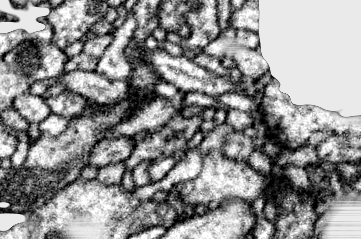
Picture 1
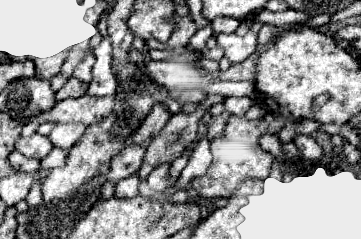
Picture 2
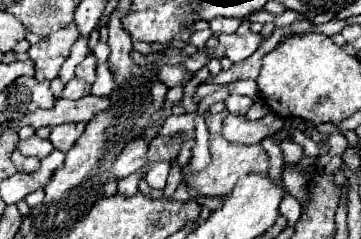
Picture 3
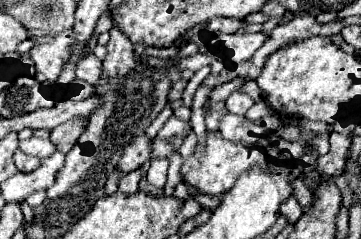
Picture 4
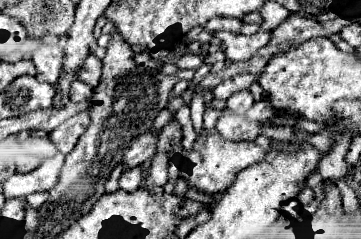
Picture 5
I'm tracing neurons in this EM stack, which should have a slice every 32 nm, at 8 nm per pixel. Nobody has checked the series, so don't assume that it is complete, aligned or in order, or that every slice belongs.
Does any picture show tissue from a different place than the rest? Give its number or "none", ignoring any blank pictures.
none

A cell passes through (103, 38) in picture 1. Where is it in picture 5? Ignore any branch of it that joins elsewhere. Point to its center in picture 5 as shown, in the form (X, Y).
(93, 71)

